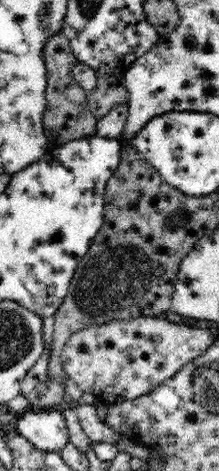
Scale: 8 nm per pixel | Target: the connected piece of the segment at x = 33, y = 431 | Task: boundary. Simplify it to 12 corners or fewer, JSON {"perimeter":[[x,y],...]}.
{"perimeter":[[62,409],[28,410],[18,432],[60,453],[70,434]]}

